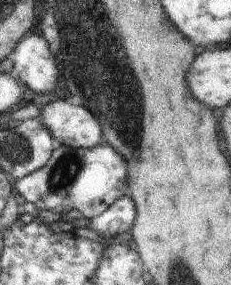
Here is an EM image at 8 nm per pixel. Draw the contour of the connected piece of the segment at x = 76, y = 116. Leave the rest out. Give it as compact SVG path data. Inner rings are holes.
M68 99L45 104L38 118L62 146L93 149L103 142L103 126L99 119L86 107L73 105Z

